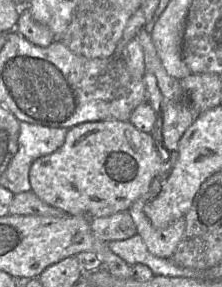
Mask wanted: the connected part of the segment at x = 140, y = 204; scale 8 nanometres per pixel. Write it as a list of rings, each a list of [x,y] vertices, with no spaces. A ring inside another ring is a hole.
[[[152,192],[137,199],[129,208],[130,215],[148,251],[156,257],[170,259],[185,231],[185,217],[165,229],[155,228],[144,213],[145,203]]]

